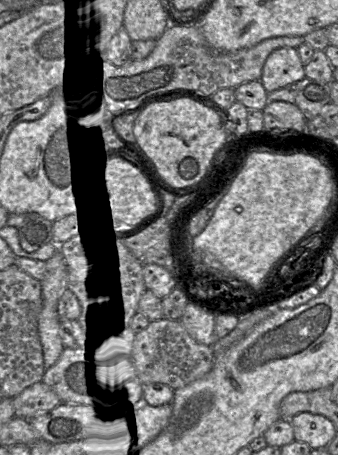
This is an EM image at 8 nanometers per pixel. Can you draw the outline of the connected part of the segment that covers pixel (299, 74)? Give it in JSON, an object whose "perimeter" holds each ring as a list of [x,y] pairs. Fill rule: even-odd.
{"perimeter":[[[282,47],[273,51],[264,64],[260,82],[268,93],[302,81],[305,66],[301,63],[298,51]]]}

